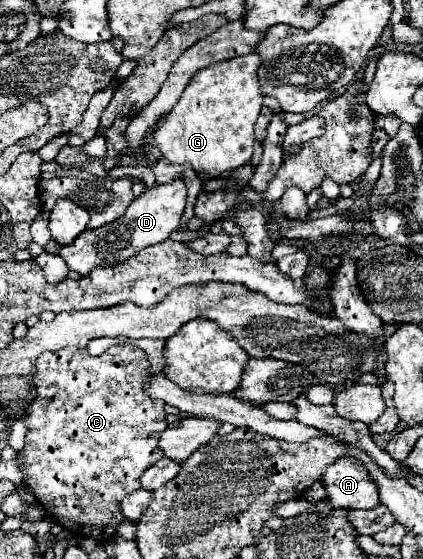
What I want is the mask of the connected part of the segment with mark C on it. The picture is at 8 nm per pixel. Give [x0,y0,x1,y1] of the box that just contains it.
[18,345,168,543]

